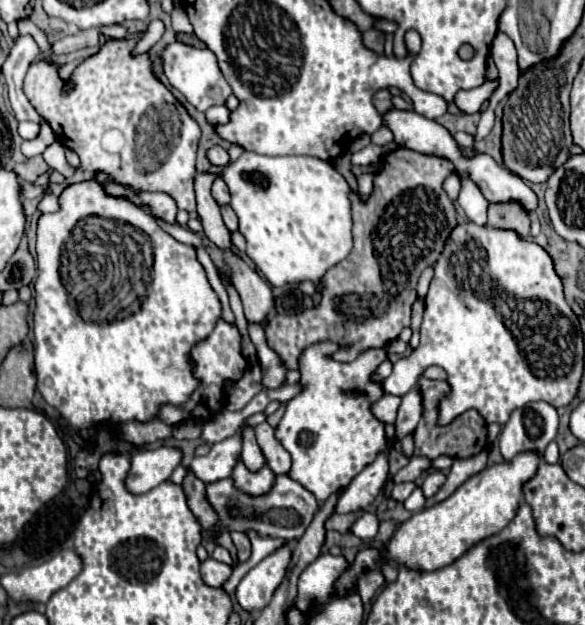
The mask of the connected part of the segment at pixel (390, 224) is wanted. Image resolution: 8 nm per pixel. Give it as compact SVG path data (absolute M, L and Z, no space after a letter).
M395 148L383 156L383 166L375 174L375 188L367 200L361 200L355 192L349 194L351 212L353 212L353 252L351 256L329 268L325 276L321 276L321 302L305 310L297 316L277 314L263 324L265 340L269 348L279 356L281 364L287 370L297 370L297 358L301 350L319 340L333 340L343 346L349 344L347 350L337 352L339 362L351 362L365 348L385 348L389 340L395 340L399 332L409 326L411 304L415 300L415 286L425 266L433 266L437 256L443 250L443 242L449 232L457 226L457 216L453 202L443 192L443 180L453 174L455 168L449 160L441 160L439 156L425 156L421 152L413 152L409 148Z

